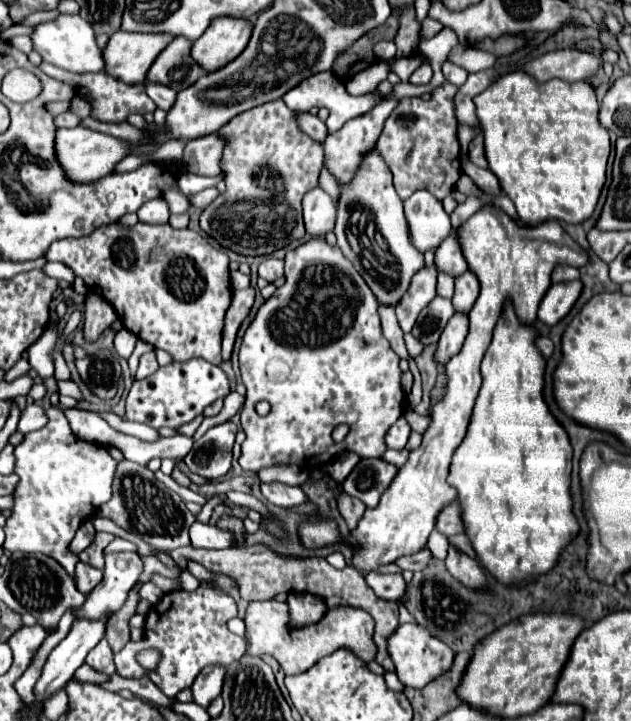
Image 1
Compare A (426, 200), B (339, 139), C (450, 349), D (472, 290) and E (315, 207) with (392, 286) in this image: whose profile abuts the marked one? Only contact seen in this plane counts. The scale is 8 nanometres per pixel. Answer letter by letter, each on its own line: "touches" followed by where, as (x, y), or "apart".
A: touches (409, 229)
B: touches (359, 168)
C: apart
D: apart
E: touches (335, 218)

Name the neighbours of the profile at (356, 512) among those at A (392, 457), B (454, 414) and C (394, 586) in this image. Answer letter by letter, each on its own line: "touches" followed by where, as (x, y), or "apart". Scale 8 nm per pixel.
A: apart
B: touches (359, 522)
C: apart

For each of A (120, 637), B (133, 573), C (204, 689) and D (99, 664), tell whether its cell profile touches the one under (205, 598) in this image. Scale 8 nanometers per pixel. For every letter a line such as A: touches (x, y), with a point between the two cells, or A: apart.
A: touches (122, 647)
B: apart
C: touches (203, 668)
D: touches (113, 663)

